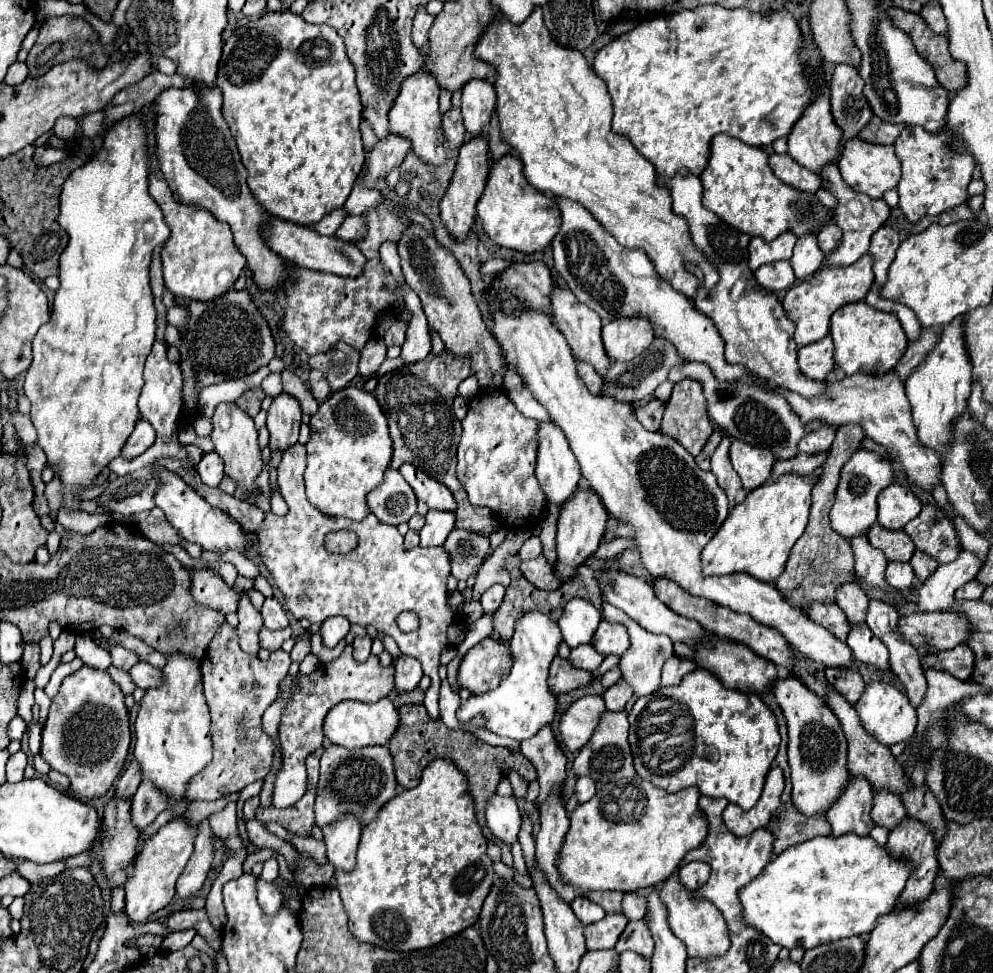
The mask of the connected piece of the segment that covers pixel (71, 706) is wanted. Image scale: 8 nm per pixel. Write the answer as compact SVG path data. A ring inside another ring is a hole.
M82 667L64 677L58 695L52 699L50 713L42 729L40 755L54 771L68 775L74 797L82 803L88 803L104 797L114 779L120 775L130 745L128 725L122 689L112 681L110 673ZM90 705L108 709L90 709Z

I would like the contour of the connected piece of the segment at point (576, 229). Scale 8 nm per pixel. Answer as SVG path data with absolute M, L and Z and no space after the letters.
M556 199L556 203L562 211L562 227L552 241L554 269L578 301L596 311L604 323L614 317L644 315L654 323L656 335L674 343L678 353L688 361L708 363L714 375L722 381L742 379L752 383L744 367L726 363L724 341L714 323L706 315L698 313L686 295L664 281L656 273L654 265L648 269L648 259L642 249L626 249L618 245L618 241L576 201Z

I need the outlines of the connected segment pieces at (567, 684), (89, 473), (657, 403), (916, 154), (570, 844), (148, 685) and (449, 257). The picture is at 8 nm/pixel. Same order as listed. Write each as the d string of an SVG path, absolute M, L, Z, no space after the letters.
M554 657L552 665L550 665L548 685L554 695L560 695L560 693L566 693L566 691L586 685L590 679L592 679L592 673L586 673L582 669L574 669L566 659Z
M134 111L132 115L116 121L104 133L102 147L90 157L88 163L84 163L82 167L78 167L70 173L70 177L64 181L62 193L60 193L58 223L62 225L62 229L68 233L70 239L60 257L60 269L58 269L60 287L54 293L50 321L44 323L34 337L34 345L32 345L34 361L32 361L30 369L26 371L24 393L32 403L32 423L38 431L38 445L44 449L48 463L56 467L56 475L64 483L64 507L68 507L68 509L78 509L80 497L76 495L76 487L78 485L92 487L92 479L108 465L108 461L112 461L114 457L120 455L120 449L124 447L130 433L134 431L136 421L140 419L138 395L142 389L142 369L144 369L144 361L156 341L156 307L154 307L154 297L152 297L152 287L150 287L150 261L152 261L152 251L170 239L170 229L162 217L162 211L156 207L156 201L148 193L148 175L150 175L150 155L148 155L148 145L146 145L146 121L140 111Z
M652 397L648 403L634 407L634 417L636 417L648 431L662 433L660 421L662 421L662 413L666 411L666 405L668 405L668 401L660 401L660 399Z
M906 127L906 133L894 143L896 157L902 163L902 179L898 183L898 195L904 217L916 225L926 215L940 215L946 209L958 207L968 201L968 183L974 171L974 159L970 155L958 155L950 149L950 137L946 131L934 135L922 127Z
M642 777L606 783L590 801L578 805L570 815L570 831L558 861L562 879L578 889L578 895L584 895L584 891L592 889L636 891L644 887L656 887L658 883L666 881L680 867L686 853L694 847L700 847L708 835L708 821L698 805L698 799L700 793L694 787L678 793L666 793Z
M140 661L140 663L136 663L132 669L130 669L130 677L132 677L132 681L136 683L136 687L140 687L140 689L152 689L152 687L160 687L162 685L162 681L164 681L164 673L158 669L158 667L154 667L154 665L148 665L148 663L144 663L144 661Z
M418 223L408 225L402 233L398 239L398 253L402 259L406 283L418 293L428 325L438 331L446 349L454 351L454 355L470 355L474 375L478 377L482 389L490 391L502 387L502 373L506 363L500 357L500 345L486 329L482 311L470 293L470 281L460 269L456 257Z

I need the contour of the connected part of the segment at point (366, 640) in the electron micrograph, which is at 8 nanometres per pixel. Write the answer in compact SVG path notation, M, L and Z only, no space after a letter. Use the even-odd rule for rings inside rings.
M369 636L366 637L356 637L354 639L354 643L352 643L352 647L354 647L354 659L358 661L358 663L362 663L362 661L366 661L371 654L371 645L372 639Z

